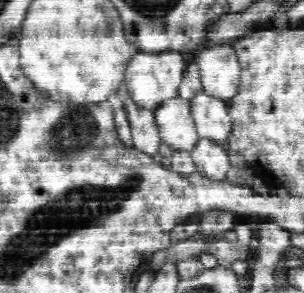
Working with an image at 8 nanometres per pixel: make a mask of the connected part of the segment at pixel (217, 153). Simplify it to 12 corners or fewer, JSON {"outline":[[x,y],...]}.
{"outline":[[200,138],[191,151],[197,172],[225,180],[232,167],[223,145]]}

